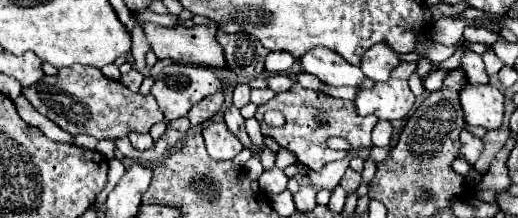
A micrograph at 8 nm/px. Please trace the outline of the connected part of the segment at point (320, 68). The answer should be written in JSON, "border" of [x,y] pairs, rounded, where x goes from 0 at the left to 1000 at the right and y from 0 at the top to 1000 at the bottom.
{"border":[[[625,216],[595,234],[587,261],[579,261],[579,289],[591,335],[602,335],[622,381],[641,399],[660,399],[660,390],[695,399],[695,381],[703,372],[703,335],[695,326],[695,307],[676,298],[668,271],[656,271],[656,252]]]}

